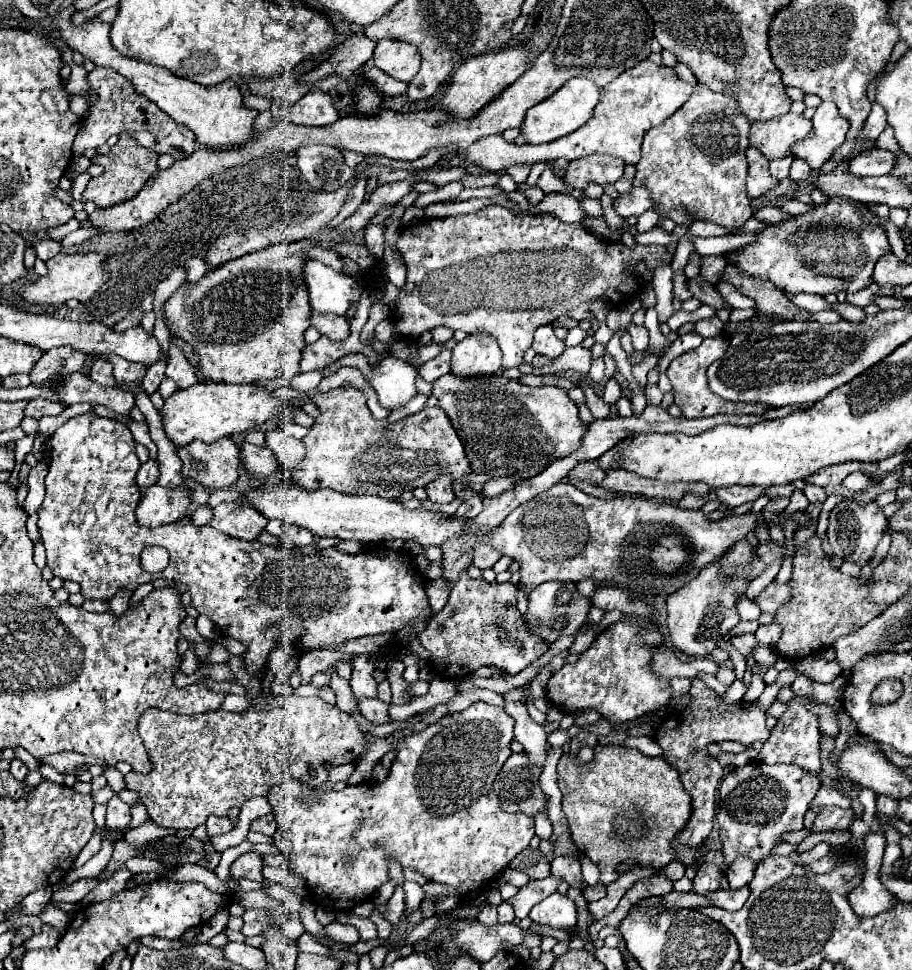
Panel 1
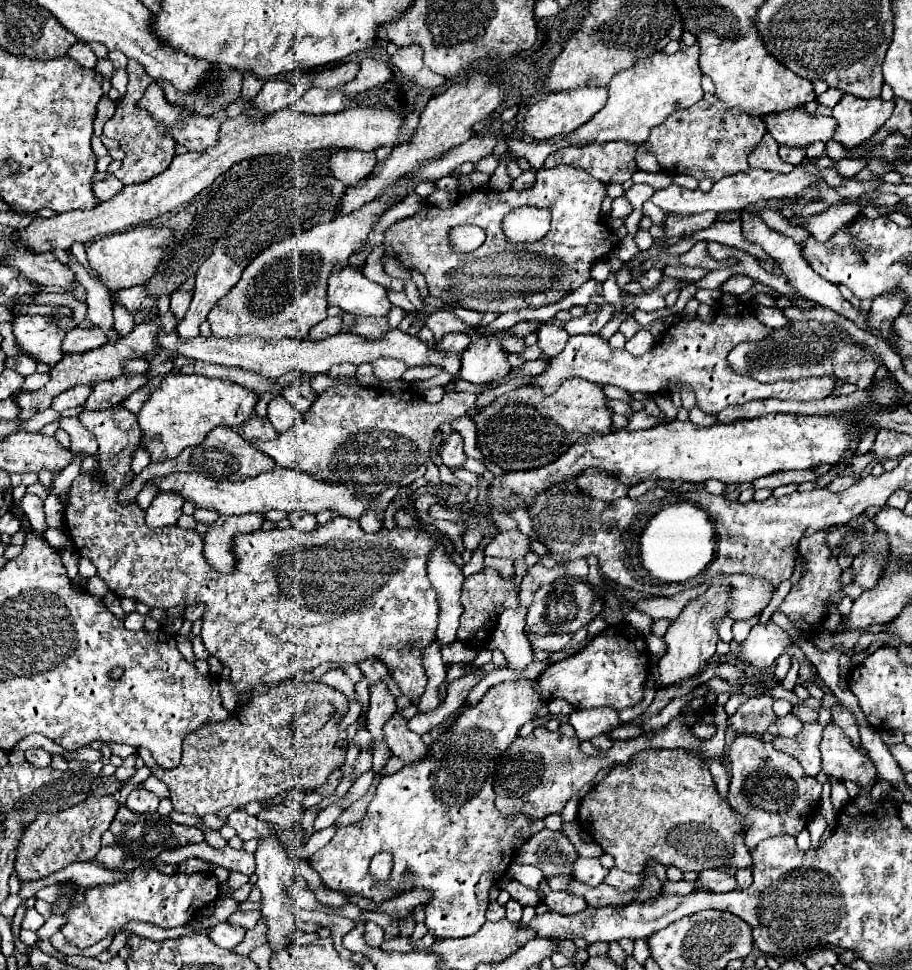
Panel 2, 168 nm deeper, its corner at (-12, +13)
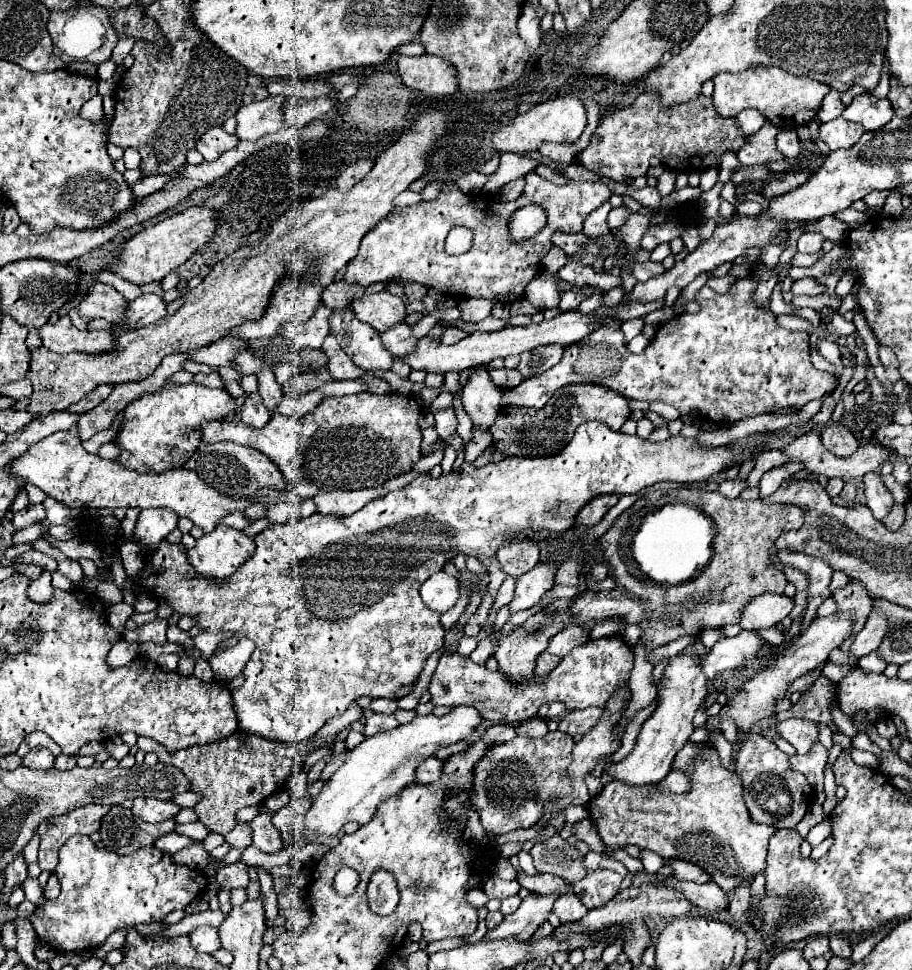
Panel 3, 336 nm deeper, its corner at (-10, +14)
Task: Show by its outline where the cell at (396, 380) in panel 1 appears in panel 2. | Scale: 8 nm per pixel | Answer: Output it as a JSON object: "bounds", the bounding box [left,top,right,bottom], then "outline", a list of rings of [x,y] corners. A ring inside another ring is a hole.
{"bounds":[373,359,407,381],"outline":[[[377,359],[373,363],[373,371],[375,371],[375,377],[379,381],[401,381],[403,373],[407,371],[407,363],[399,361],[399,359]]]}

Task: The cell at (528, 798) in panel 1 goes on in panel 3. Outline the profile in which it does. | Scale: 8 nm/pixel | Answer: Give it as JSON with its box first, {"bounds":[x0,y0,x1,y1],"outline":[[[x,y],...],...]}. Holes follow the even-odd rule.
{"bounds":[471,732,575,836],"outline":[[[549,732],[543,738],[513,738],[487,748],[485,756],[473,768],[471,802],[479,812],[481,826],[491,836],[507,834],[519,828],[531,828],[541,820],[541,806],[553,794],[569,794],[565,770],[571,762],[575,742],[569,734]]]}

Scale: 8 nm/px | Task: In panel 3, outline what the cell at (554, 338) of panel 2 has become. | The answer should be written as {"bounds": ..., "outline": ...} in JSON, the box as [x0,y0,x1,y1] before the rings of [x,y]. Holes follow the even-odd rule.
{"bounds":[515,346,565,378],"outline":[[[537,346],[537,348],[521,354],[519,364],[515,366],[515,370],[521,372],[523,378],[543,374],[561,360],[563,350],[565,350],[563,346]]]}

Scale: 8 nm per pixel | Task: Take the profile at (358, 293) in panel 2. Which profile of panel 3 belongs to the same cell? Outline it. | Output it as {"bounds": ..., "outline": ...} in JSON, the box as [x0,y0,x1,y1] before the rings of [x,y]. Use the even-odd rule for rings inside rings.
{"bounds":[351,290,407,332],"outline":[[[385,290],[377,294],[367,294],[367,298],[363,300],[355,300],[351,308],[361,322],[371,324],[377,332],[387,332],[389,328],[401,324],[407,316],[405,302]]]}

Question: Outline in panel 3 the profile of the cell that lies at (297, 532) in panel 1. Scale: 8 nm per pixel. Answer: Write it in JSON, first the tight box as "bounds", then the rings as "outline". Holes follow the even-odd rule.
{"bounds":[265,502,299,524],"outline":[[[279,502],[275,506],[269,506],[265,512],[265,518],[271,524],[283,524],[283,522],[293,522],[299,520],[299,508],[297,504],[289,504],[289,502]]]}

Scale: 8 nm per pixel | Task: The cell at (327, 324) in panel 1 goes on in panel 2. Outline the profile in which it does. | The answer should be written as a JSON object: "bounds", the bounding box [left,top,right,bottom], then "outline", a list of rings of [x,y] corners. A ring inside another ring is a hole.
{"bounds":[341,311,389,339],"outline":[[[343,311],[341,319],[343,319],[343,325],[351,333],[361,335],[365,339],[379,339],[389,329],[387,317],[361,317],[361,315],[351,315],[351,313]]]}

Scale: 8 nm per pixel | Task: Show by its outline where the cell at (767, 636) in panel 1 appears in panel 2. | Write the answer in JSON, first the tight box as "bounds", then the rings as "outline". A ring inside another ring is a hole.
{"bounds":[725,623,793,669],"outline":[[[757,623],[749,637],[741,643],[741,653],[733,653],[729,651],[725,655],[725,661],[733,663],[733,661],[743,661],[743,663],[751,663],[759,669],[767,669],[775,663],[775,659],[779,655],[785,653],[785,647],[791,645],[793,641],[789,639],[789,635],[775,623]]]}

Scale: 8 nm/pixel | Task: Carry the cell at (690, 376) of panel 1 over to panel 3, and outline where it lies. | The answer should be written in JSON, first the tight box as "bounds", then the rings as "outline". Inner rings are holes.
{"bounds":[501,274,837,422],"outline":[[[749,274],[747,278],[737,280],[737,282],[731,286],[731,290],[729,290],[727,294],[723,294],[723,296],[721,296],[721,294],[715,294],[709,286],[703,286],[703,288],[695,294],[695,302],[699,304],[699,312],[695,312],[695,314],[683,312],[683,314],[671,318],[669,322],[665,322],[665,324],[657,330],[655,338],[649,342],[649,346],[647,346],[641,354],[629,352],[627,342],[621,340],[621,330],[611,328],[611,326],[603,326],[603,328],[595,330],[593,334],[589,334],[585,340],[581,340],[581,342],[577,342],[577,344],[573,344],[573,346],[567,346],[565,352],[563,352],[561,362],[559,362],[557,366],[553,366],[553,370],[549,370],[549,374],[539,374],[537,378],[527,378],[527,380],[523,380],[519,386],[509,388],[509,390],[503,390],[501,406],[513,406],[513,408],[517,406],[517,408],[535,408],[535,410],[539,410],[539,408],[545,406],[545,402],[553,396],[553,392],[555,392],[557,388],[567,386],[567,384],[575,384],[575,382],[589,382],[589,384],[607,386],[607,388],[619,392],[621,396],[629,398],[629,400],[645,400],[645,402],[655,402],[655,400],[659,400],[659,402],[671,404],[671,406],[677,408],[681,414],[693,414],[693,412],[697,412],[699,416],[703,416],[703,418],[707,418],[707,420],[711,420],[711,422],[723,422],[723,420],[725,420],[725,422],[737,422],[737,420],[745,420],[745,418],[751,418],[751,416],[769,414],[769,412],[775,412],[775,410],[779,410],[779,408],[799,410],[799,408],[803,408],[807,402],[819,400],[819,398],[823,398],[825,394],[831,394],[831,392],[837,388],[837,376],[833,373],[823,372],[811,366],[811,352],[807,350],[807,348],[809,348],[809,334],[807,334],[807,332],[791,332],[791,330],[781,328],[781,326],[777,324],[773,312],[769,312],[769,310],[765,310],[765,308],[761,308],[761,306],[755,304],[755,300],[753,300],[753,290],[757,288],[757,282],[759,282],[759,276]]]}

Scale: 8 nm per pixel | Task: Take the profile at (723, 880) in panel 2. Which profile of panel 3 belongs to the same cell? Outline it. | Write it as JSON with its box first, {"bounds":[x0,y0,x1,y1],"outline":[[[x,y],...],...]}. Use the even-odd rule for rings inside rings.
{"bounds":[667,860,709,884],"outline":[[[667,860],[667,866],[673,868],[673,876],[687,880],[687,882],[695,882],[695,884],[705,884],[709,882],[709,874],[705,874],[705,870],[701,870],[697,864],[685,862],[685,860]]]}

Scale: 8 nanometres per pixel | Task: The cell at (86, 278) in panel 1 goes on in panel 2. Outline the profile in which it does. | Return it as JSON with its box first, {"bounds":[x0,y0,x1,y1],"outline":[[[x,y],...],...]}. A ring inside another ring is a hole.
{"bounds":[85,227,173,291],"outline":[[[135,227],[125,233],[111,233],[93,243],[85,245],[89,267],[97,273],[97,281],[103,283],[109,291],[123,287],[143,285],[153,273],[157,263],[163,257],[163,245],[173,237],[169,229],[161,227]]]}

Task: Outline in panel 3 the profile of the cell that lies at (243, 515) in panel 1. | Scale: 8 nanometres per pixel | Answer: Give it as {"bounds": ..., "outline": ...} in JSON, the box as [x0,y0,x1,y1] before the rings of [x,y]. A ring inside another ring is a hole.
{"bounds":[187,526,253,578],"outline":[[[219,526],[211,534],[197,540],[195,548],[187,552],[187,560],[197,574],[225,578],[231,576],[237,566],[253,554],[253,550],[253,538],[245,536],[241,530]]]}

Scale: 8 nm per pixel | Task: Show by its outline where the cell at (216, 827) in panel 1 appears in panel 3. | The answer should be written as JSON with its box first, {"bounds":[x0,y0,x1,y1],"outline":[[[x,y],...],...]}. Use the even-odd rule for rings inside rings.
{"bounds":[225,822,251,848],"outline":[[[239,822],[239,824],[225,836],[225,842],[231,844],[233,848],[247,848],[247,846],[251,846],[251,828],[249,828],[249,824]]]}

